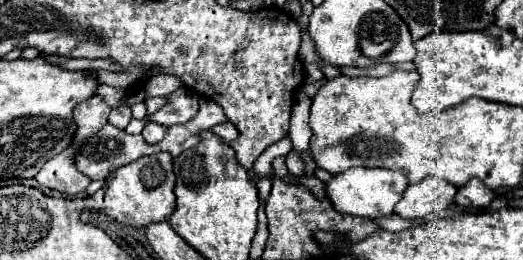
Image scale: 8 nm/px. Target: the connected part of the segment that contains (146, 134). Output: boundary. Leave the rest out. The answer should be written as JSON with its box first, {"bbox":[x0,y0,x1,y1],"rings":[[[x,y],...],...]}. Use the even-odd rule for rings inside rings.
{"bbox":[142,120,166,144],"rings":[[[146,120],[146,126],[142,130],[142,138],[146,140],[146,144],[158,144],[164,136],[166,136],[166,126],[162,124],[156,124],[152,120]]]}

